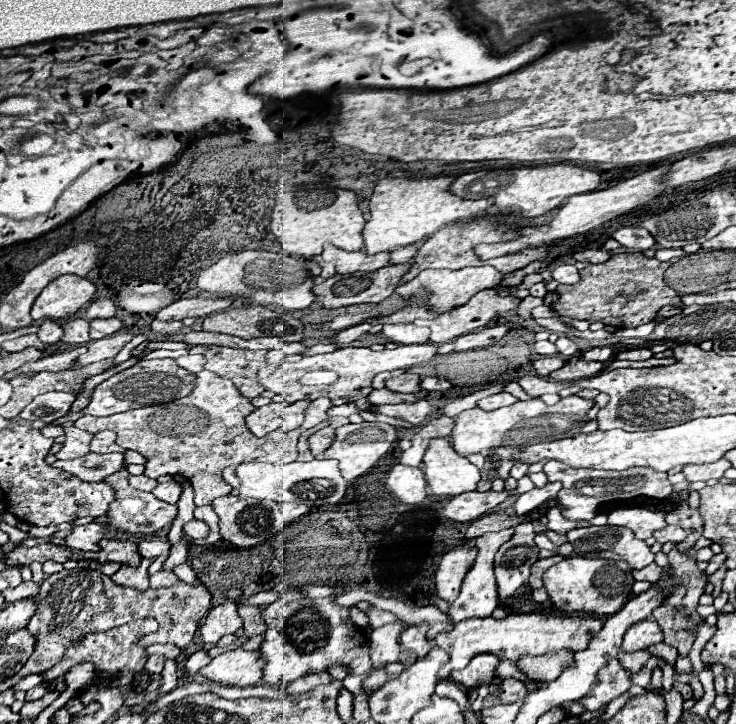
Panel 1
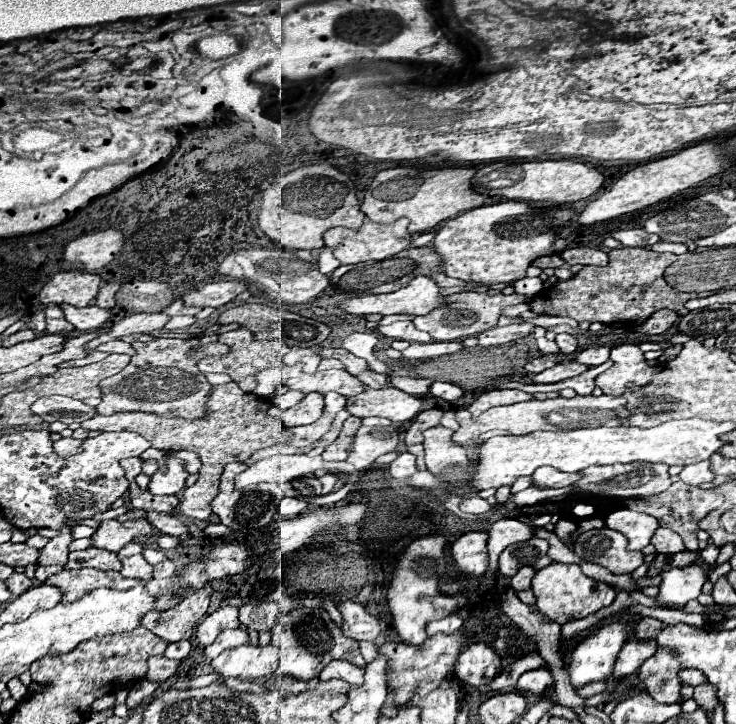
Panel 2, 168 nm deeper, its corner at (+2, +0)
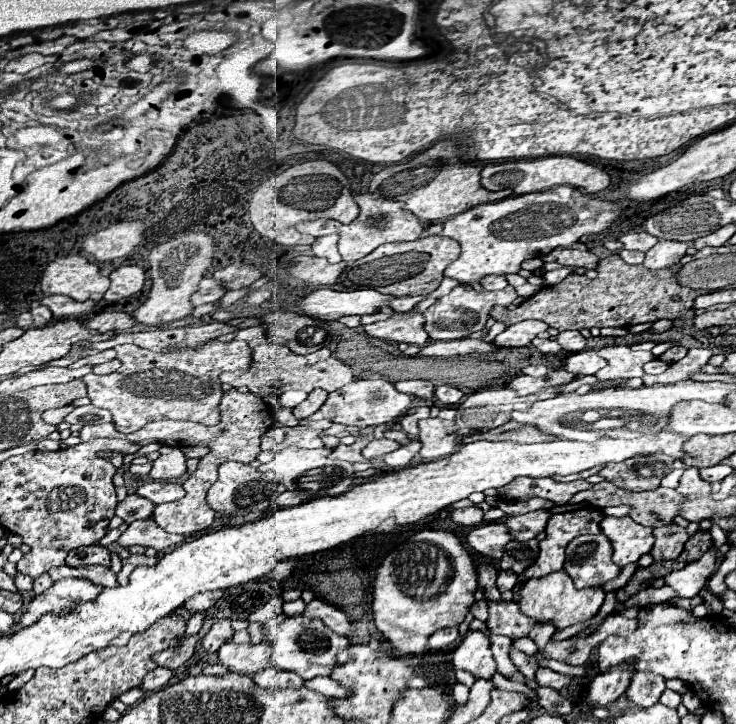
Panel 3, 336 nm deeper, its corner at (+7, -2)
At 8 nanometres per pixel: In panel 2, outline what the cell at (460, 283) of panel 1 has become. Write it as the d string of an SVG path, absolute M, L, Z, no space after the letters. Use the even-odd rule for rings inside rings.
M415 277L407 287L395 291L395 293L381 293L381 295L361 295L353 299L345 299L339 303L339 309L351 315L427 315L435 307L445 303L443 297L439 297L439 287L429 277Z

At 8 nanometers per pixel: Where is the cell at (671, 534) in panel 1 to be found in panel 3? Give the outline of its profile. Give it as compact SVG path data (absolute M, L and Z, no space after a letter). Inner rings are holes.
M676 525L676 527L658 527L654 529L654 547L652 547L652 557L654 561L664 561L664 559L676 559L676 555L682 553L684 549L684 539L688 539L686 529Z

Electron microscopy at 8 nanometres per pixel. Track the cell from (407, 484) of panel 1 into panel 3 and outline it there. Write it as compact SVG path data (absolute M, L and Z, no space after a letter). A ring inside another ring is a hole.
M412 439L408 445L400 447L398 451L384 455L384 463L386 463L390 469L400 471L400 469L404 469L404 467L408 467L408 465L412 463L412 459L414 459L414 455L416 455L418 451L420 451L420 441L418 441L418 439Z

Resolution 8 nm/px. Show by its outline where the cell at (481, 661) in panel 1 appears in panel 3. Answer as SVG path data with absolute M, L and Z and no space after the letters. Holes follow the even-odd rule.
M470 631L462 639L458 649L454 651L452 663L456 669L470 671L476 679L492 679L492 675L496 673L496 661L492 657L488 637L480 631Z

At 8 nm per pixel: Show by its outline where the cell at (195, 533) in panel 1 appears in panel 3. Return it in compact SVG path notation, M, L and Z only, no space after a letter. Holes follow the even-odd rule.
M128 495L122 503L118 503L116 515L124 523L132 523L138 519L152 519L154 517L154 503L142 499L138 495Z

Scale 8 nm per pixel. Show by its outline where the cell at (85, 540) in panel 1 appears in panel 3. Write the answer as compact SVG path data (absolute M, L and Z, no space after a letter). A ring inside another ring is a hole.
M134 521L128 525L128 529L120 535L116 545L120 547L132 547L132 545L144 545L144 547L154 547L156 551L166 551L168 547L180 545L186 537L184 535L174 535L158 527L156 521Z

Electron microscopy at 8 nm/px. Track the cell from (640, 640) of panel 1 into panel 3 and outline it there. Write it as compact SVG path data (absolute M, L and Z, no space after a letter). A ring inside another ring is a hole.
M620 663L606 673L598 673L588 687L588 695L586 695L588 705L606 707L612 701L616 701L628 689L632 675L634 675L634 667L630 663Z

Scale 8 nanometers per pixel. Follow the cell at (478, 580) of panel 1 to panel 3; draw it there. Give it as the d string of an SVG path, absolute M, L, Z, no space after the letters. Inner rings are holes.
M540 509L540 511L526 513L526 515L508 517L508 519L504 519L502 523L508 527L508 531L510 531L510 535L512 535L512 539L514 539L514 541L526 543L526 541L534 539L538 533L542 533L542 531L544 531L548 517L550 517L550 513Z

